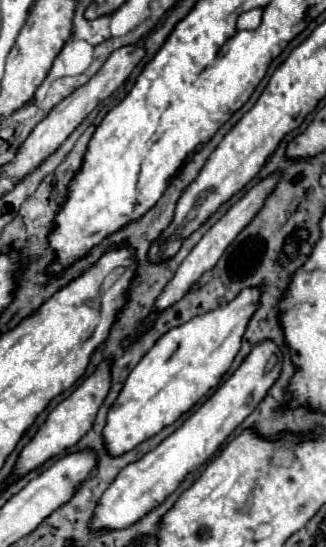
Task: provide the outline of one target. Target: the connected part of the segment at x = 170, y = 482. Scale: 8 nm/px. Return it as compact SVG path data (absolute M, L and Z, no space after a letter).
M265 340L257 344L251 354L243 360L239 370L221 384L221 388L195 412L191 414L171 436L167 436L157 448L147 452L137 462L125 466L113 484L103 492L97 502L89 528L91 530L123 530L141 520L151 508L159 506L169 494L173 494L187 472L205 464L217 448L227 440L227 436L253 412L253 408L263 400L267 390L279 378L281 354L273 342Z

